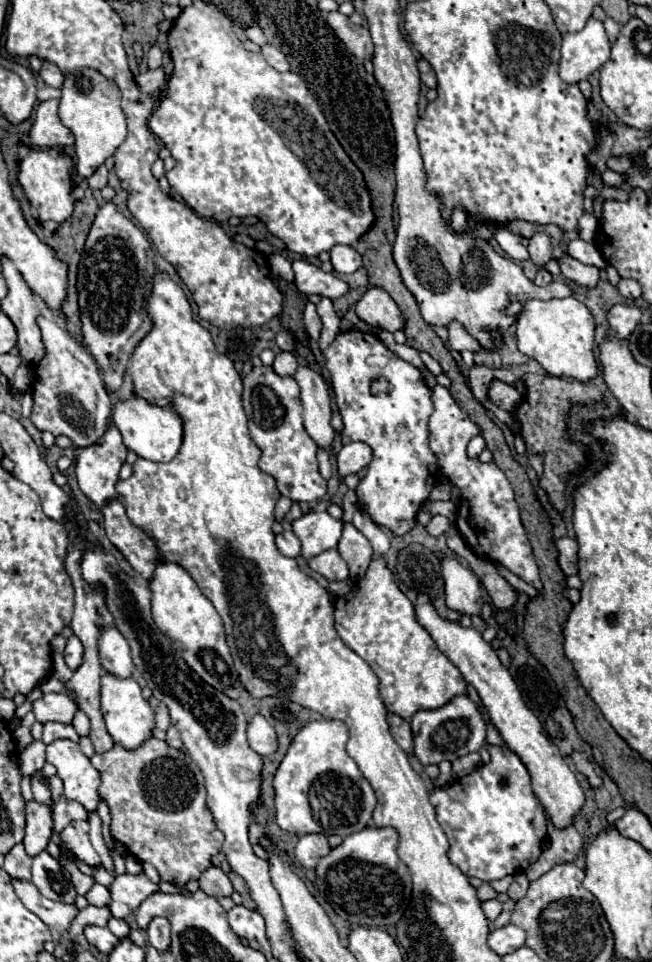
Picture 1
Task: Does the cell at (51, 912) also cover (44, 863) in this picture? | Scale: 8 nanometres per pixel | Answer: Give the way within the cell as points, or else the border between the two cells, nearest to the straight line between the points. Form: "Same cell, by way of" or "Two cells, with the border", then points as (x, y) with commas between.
Two cells, with the border (30, 879), (33, 886), (36, 886), (37, 890), (45, 898), (60, 903), (67, 903), (68, 905), (75, 905)

